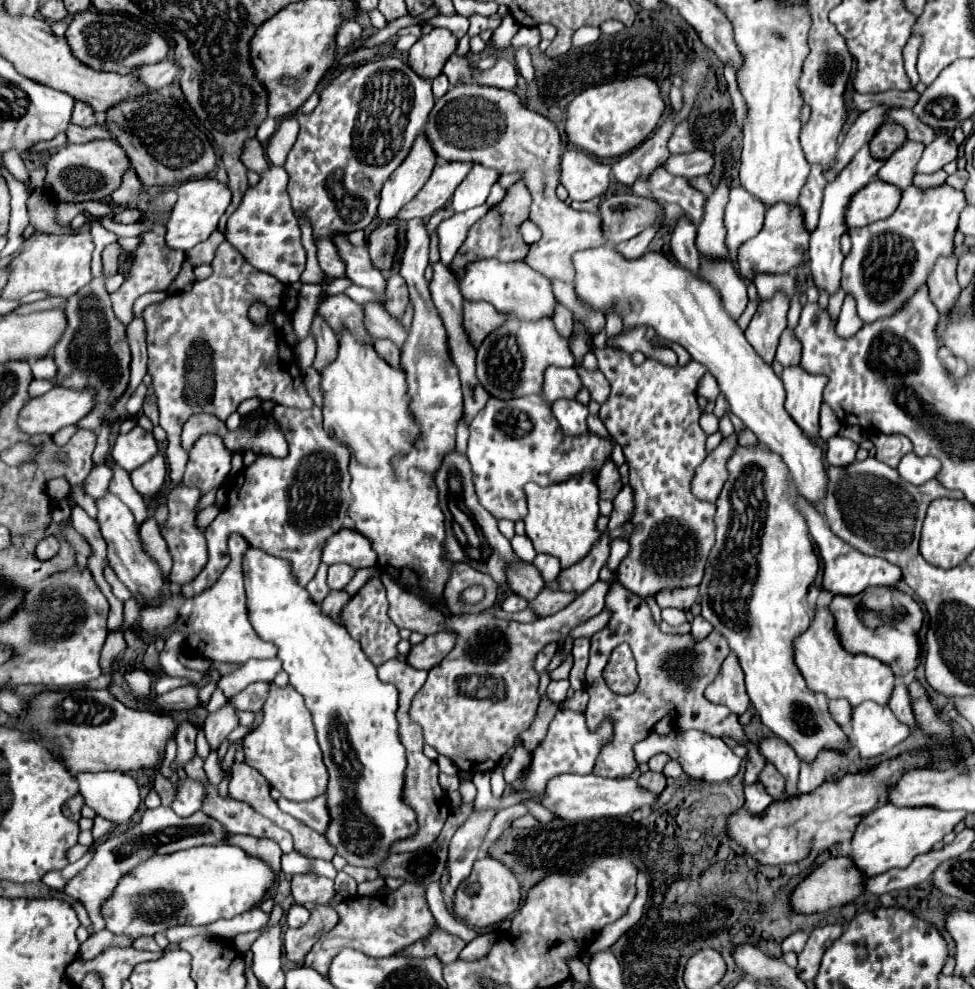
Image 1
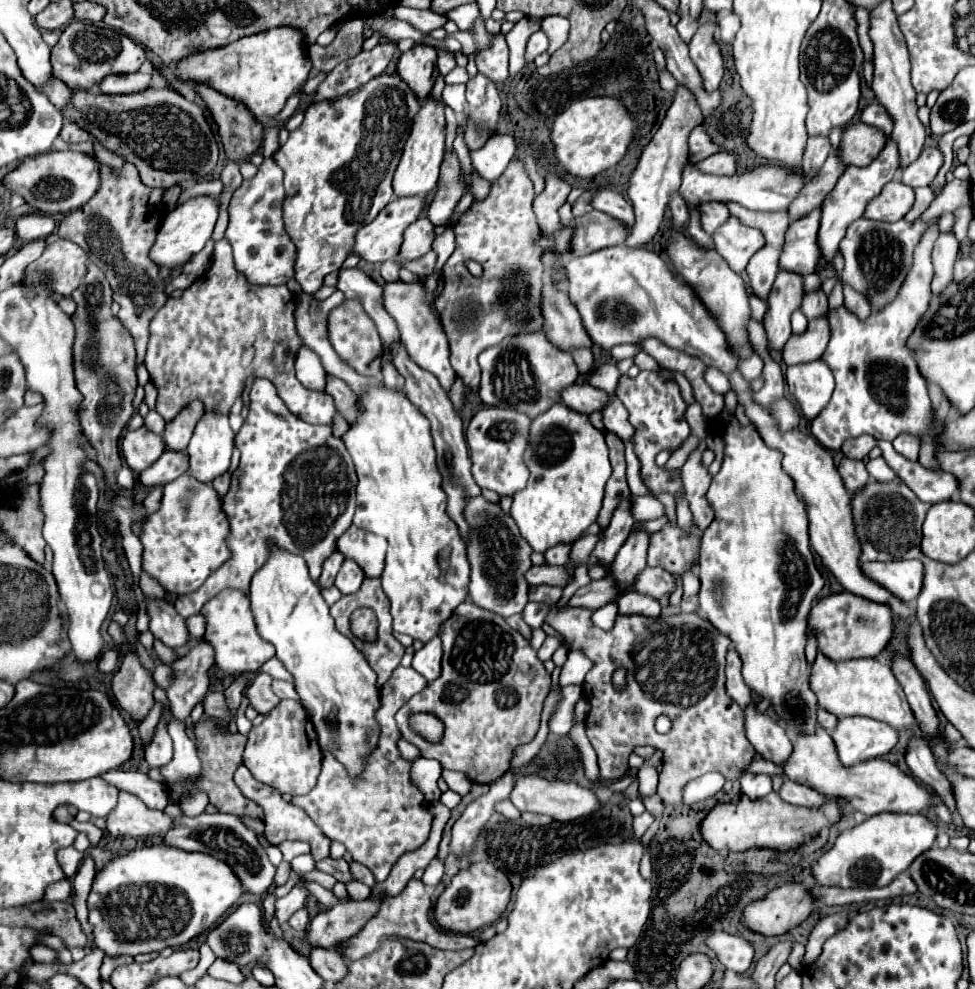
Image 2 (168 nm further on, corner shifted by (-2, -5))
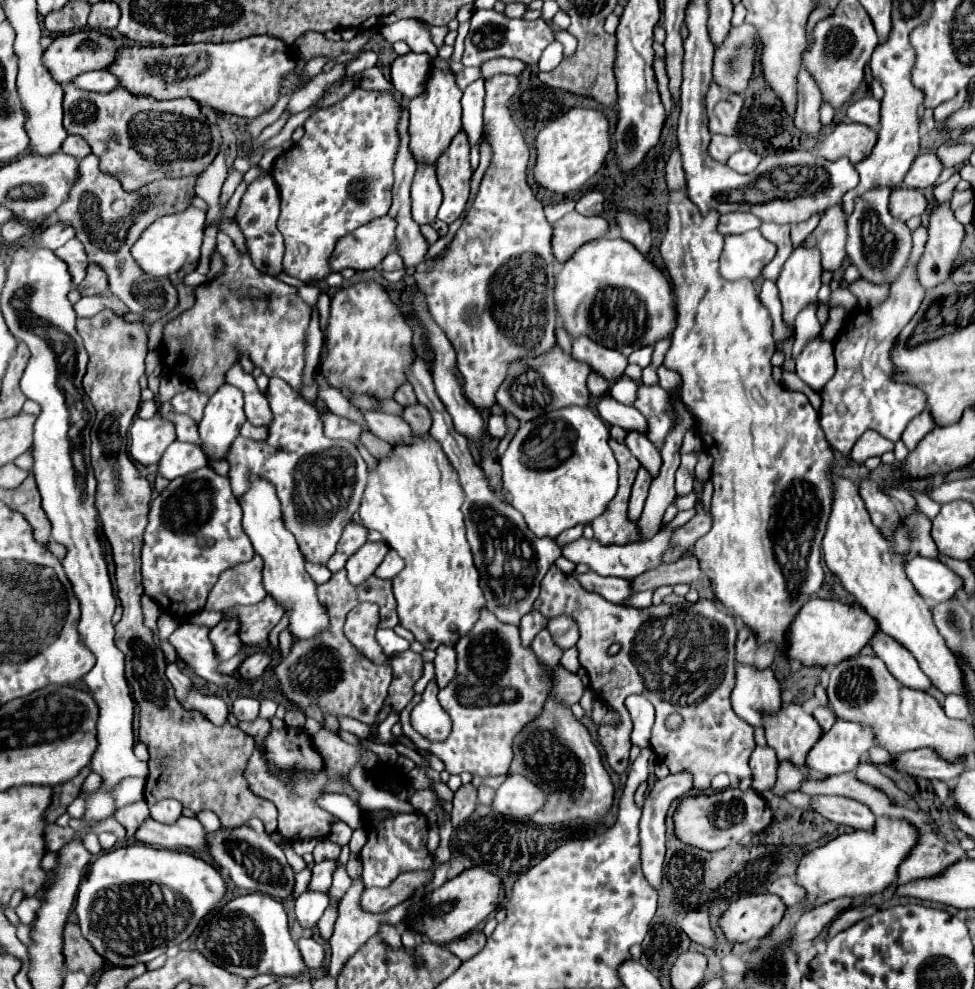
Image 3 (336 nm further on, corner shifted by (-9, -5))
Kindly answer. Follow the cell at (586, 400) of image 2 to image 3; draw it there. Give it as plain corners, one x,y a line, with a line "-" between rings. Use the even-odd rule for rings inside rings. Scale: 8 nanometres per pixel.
604,395
598,399
598,413
600,417
610,423
610,425
618,425
626,431
636,431
640,435
648,433
648,421
644,419
644,415
630,405
622,405
618,403
614,397

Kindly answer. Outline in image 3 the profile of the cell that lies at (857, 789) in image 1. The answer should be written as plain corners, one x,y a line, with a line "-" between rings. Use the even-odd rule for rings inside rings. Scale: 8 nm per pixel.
728,787
712,795
690,795
680,799
672,815
672,821
674,821
674,835
682,843
704,851
720,851
730,843
740,843
742,839
764,831
772,823
772,813
762,795
756,793
754,789
734,795
734,789

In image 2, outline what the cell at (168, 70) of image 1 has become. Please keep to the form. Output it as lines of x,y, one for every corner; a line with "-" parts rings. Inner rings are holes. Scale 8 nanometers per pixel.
121,73
121,75
109,75
105,81
101,81
99,89
109,95
123,95
123,93
141,93
149,87
153,87
153,73

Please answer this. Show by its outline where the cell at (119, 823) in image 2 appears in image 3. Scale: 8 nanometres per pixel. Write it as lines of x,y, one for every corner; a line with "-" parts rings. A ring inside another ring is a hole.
180,817
174,825
160,825
158,821
146,819
134,839
162,849
190,849
194,853
206,849
206,831
198,819
190,817

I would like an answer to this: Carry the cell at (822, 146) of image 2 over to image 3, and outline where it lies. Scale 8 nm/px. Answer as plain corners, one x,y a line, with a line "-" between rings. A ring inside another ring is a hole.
804,61
800,65
800,71
798,71
798,79
796,79
796,97
798,97
798,103
796,103
796,117
794,117
794,123
800,131
806,131
808,135
812,137
820,137
820,129
822,129
822,123
820,123
820,117
818,117
818,107
820,107
820,101
822,101
822,95
820,95
820,89
814,81
814,77
810,75
810,71
806,69

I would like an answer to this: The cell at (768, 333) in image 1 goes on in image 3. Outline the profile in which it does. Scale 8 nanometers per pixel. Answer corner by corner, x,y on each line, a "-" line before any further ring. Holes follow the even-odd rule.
800,245
786,261
776,285
780,291
784,321
794,323
796,315
812,301
816,301
820,289
820,251
808,245

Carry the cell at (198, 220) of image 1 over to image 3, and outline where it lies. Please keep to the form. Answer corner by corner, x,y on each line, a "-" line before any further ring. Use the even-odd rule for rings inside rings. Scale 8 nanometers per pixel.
188,207
182,213
166,215
154,221
132,245
132,257
138,263
138,267
154,277
168,277
176,271
180,271
188,263
196,263
200,259
200,247
202,247
202,237
204,237
204,225
206,225
206,213

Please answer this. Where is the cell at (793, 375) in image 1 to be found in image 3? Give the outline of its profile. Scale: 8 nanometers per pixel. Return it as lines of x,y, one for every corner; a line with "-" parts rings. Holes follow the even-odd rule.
820,335
808,341
796,357
796,375
816,391
832,379
834,371
834,343
822,339

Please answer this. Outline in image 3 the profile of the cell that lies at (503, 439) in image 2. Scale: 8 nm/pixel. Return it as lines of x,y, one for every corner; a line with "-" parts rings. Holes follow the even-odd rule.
498,413
490,415
488,417
488,429
490,429
490,435
494,439
502,439
506,435
506,431
508,431
506,423
504,423
504,415
498,415

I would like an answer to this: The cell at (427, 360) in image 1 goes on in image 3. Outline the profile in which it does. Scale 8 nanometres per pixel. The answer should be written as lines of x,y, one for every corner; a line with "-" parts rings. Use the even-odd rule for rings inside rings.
418,165
412,179
412,219
416,223
432,223
436,219
438,207
442,203
442,191
436,181
434,165

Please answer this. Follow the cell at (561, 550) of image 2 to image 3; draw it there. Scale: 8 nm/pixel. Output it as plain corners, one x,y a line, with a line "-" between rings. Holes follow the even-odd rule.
576,525
576,527
572,527
572,529
566,529
564,533
560,533
560,535
556,537
556,543
558,543
558,545
564,545
564,543
576,541
576,539
582,535
582,529
584,529
584,525

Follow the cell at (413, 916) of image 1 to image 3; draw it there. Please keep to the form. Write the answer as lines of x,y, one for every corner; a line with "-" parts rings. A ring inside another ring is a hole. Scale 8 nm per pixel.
472,931
468,933
468,937
462,937
462,939
456,939
452,945
448,945
448,949
460,957
462,961
470,959
472,955
476,955
478,951
482,951
482,947
486,945
486,935
482,931

